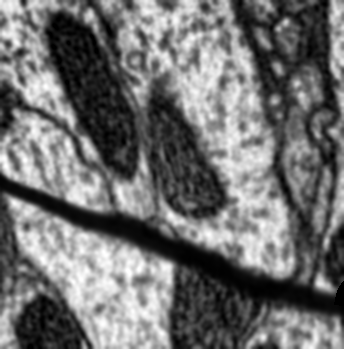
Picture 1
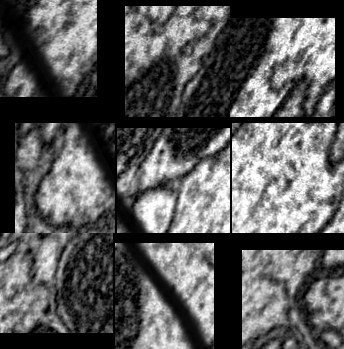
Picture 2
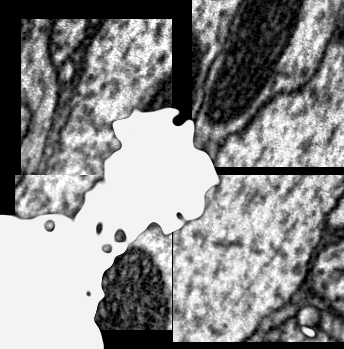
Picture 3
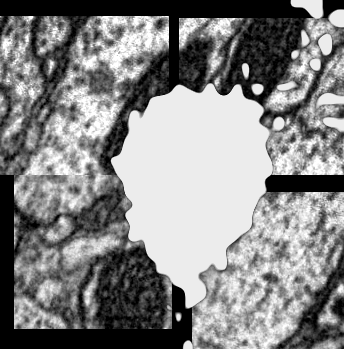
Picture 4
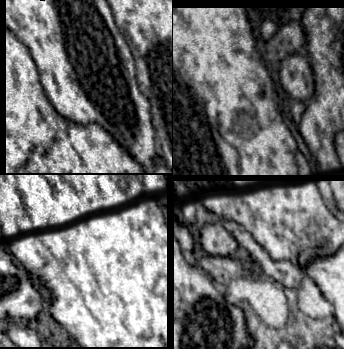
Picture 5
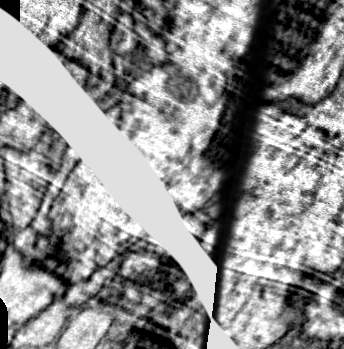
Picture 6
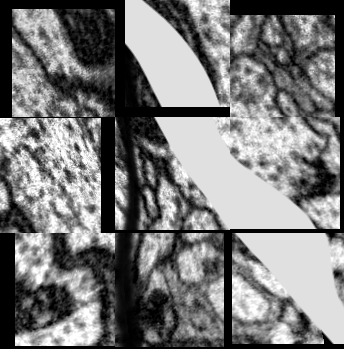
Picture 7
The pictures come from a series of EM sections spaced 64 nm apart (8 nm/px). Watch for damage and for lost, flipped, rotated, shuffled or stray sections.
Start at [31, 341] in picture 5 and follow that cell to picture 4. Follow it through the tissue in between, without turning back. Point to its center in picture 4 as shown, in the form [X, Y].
[326, 347]

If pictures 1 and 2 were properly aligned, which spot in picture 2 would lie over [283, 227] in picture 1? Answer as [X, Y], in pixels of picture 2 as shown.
[62, 170]

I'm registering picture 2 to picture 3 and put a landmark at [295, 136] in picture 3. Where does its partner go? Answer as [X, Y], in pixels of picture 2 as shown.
[265, 154]

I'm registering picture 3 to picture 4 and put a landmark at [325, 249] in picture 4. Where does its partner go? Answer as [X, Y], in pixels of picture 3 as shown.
[306, 220]

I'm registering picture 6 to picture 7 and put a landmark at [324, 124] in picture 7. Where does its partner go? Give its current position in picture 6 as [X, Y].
[49, 181]

